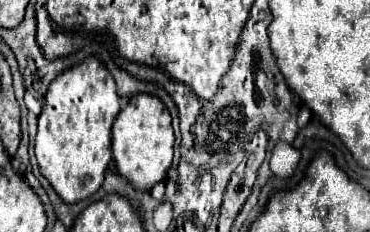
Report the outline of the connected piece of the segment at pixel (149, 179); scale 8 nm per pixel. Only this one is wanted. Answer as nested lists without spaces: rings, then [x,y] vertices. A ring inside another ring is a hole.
[[[145,93],[135,95],[129,99],[127,107],[119,113],[113,125],[113,159],[115,159],[119,175],[127,179],[137,191],[151,191],[155,183],[167,177],[167,171],[173,159],[173,127],[171,127],[171,115],[167,107],[157,97],[145,95]]]

